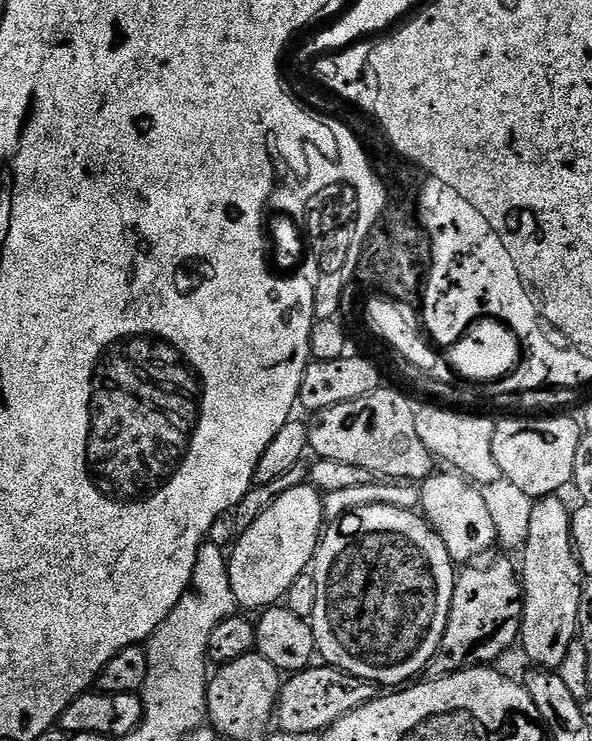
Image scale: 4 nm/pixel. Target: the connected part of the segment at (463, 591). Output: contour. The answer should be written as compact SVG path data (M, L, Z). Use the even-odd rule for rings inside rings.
M489 559L485 568L468 566L456 577L454 598L450 606L450 614L446 622L446 630L442 634L442 642L438 650L432 655L428 663L426 676L429 680L441 680L464 668L478 668L491 665L511 644L515 645L520 639L520 623L524 617L524 598L522 595L522 580L518 575L518 568L508 560Z

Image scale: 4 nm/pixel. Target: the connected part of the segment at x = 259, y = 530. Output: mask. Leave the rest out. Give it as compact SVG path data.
M311 483L296 484L284 493L277 495L271 506L264 510L260 517L246 530L239 533L234 547L228 556L228 573L230 586L234 590L234 598L241 609L256 608L263 610L283 601L288 595L290 586L294 586L294 578L309 571L320 546L320 537L326 528L324 518L324 496Z

